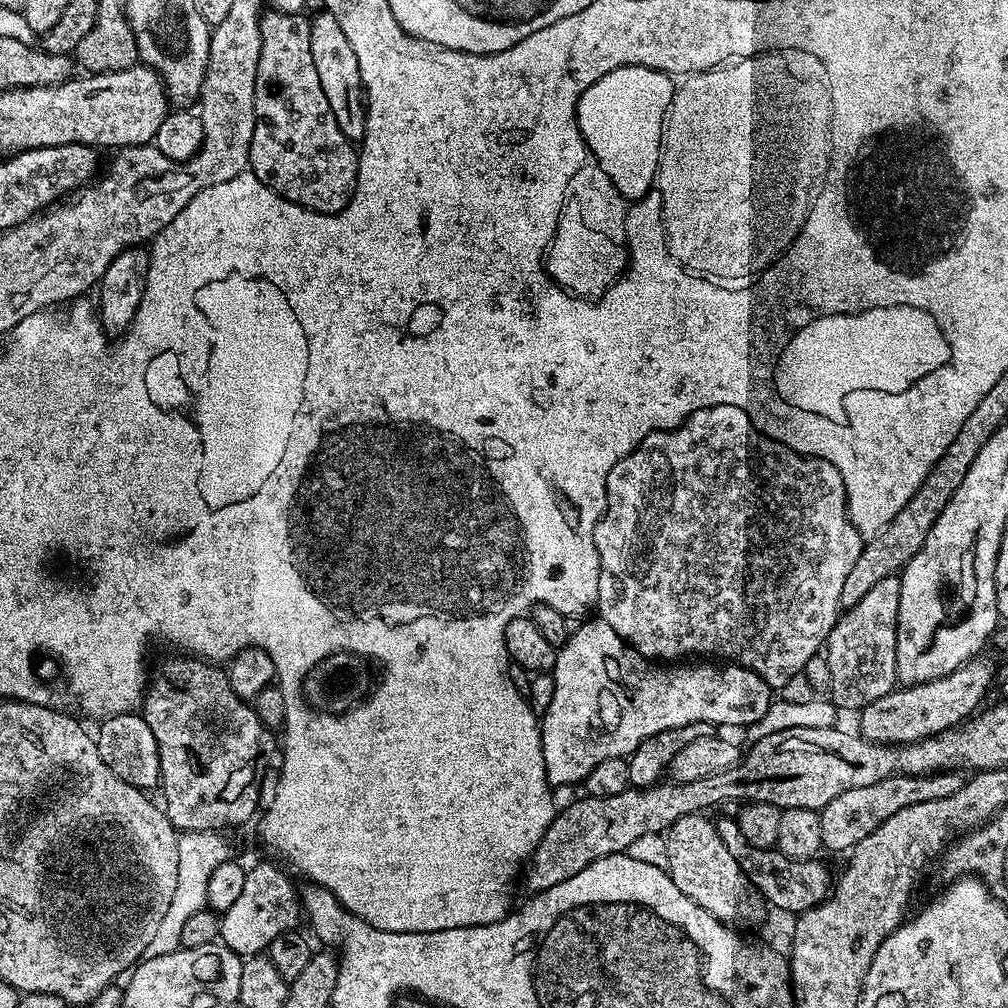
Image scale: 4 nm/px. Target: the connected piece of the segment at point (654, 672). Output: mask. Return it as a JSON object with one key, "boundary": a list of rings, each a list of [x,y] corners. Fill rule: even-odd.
{"boundary":[[[593,618],[593,620],[585,619],[580,629],[573,631],[569,635],[563,648],[556,653],[556,666],[554,669],[554,698],[550,701],[549,709],[546,710],[542,717],[540,725],[540,737],[542,738],[542,754],[544,755],[544,765],[546,766],[546,774],[548,775],[548,783],[552,786],[556,784],[576,784],[579,785],[590,774],[590,770],[594,770],[594,766],[598,762],[604,761],[605,758],[627,758],[632,755],[634,750],[638,750],[638,746],[646,738],[650,738],[654,734],[662,734],[662,730],[674,730],[678,726],[690,726],[694,722],[706,722],[713,726],[719,724],[741,724],[747,726],[758,722],[758,718],[762,718],[762,714],[766,714],[768,705],[773,703],[774,696],[770,691],[768,683],[753,672],[751,668],[744,668],[741,664],[735,662],[724,662],[715,668],[712,662],[692,662],[689,668],[676,668],[680,666],[661,666],[659,663],[650,662],[642,654],[638,654],[632,648],[625,644],[624,639],[618,634],[614,634],[614,630],[605,620]]]}

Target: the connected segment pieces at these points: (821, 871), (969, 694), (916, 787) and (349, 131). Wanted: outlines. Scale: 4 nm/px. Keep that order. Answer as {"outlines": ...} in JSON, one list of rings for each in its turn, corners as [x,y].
{"outlines":[[[[717,819],[715,821],[722,842],[726,844],[726,849],[730,850],[734,858],[741,864],[741,868],[747,874],[750,882],[773,909],[776,907],[781,908],[784,912],[799,914],[810,910],[816,904],[821,904],[825,896],[829,895],[830,876],[828,880],[828,872],[819,864],[819,859],[791,860],[789,856],[782,855],[779,850],[752,848],[750,842],[746,842],[739,823],[735,819],[722,819],[726,820]]],[[[984,654],[974,656],[962,666],[958,666],[958,670],[954,670],[942,678],[934,678],[930,682],[922,682],[921,684],[897,687],[890,694],[878,698],[878,702],[870,702],[870,706],[861,708],[858,713],[858,719],[860,719],[859,735],[875,744],[913,744],[919,740],[925,740],[927,736],[936,736],[939,732],[964,723],[985,703],[983,700],[992,688],[992,679],[996,676],[996,668],[986,657],[987,655]]],[[[955,771],[937,772],[926,776],[887,776],[882,778],[882,782],[874,782],[874,786],[858,786],[858,790],[846,790],[846,794],[838,794],[834,802],[826,802],[826,806],[819,809],[818,815],[822,826],[822,845],[832,852],[847,853],[866,834],[874,834],[886,818],[891,818],[893,814],[898,814],[898,810],[906,810],[906,806],[914,806],[914,802],[934,802],[934,798],[946,798],[954,794],[964,784],[965,777]]],[[[327,10],[317,12],[311,17],[310,54],[314,54],[314,70],[318,70],[318,82],[322,82],[322,94],[326,94],[326,102],[330,102],[330,110],[334,110],[334,118],[346,134],[346,138],[359,142],[364,138],[364,121],[366,119],[366,98],[360,83],[360,67],[358,54],[354,54],[354,46],[346,42],[346,34]]]]}

